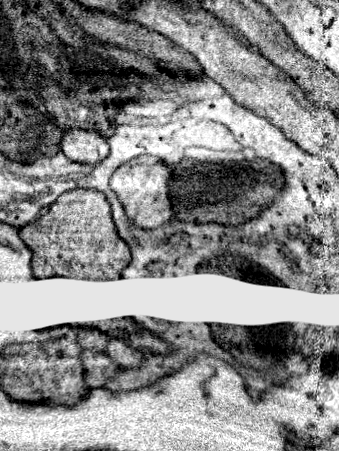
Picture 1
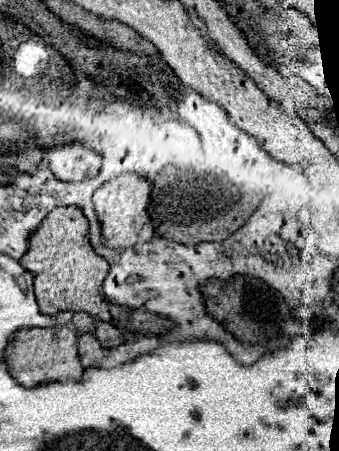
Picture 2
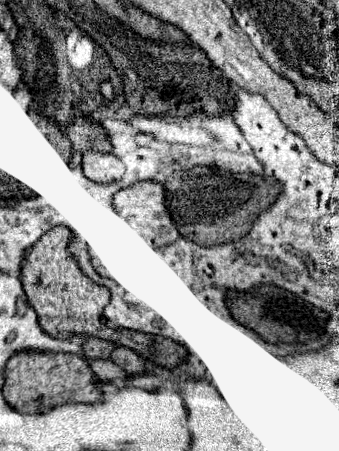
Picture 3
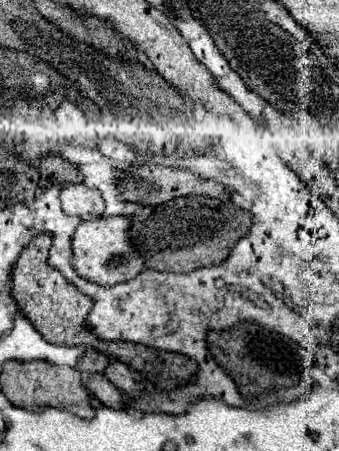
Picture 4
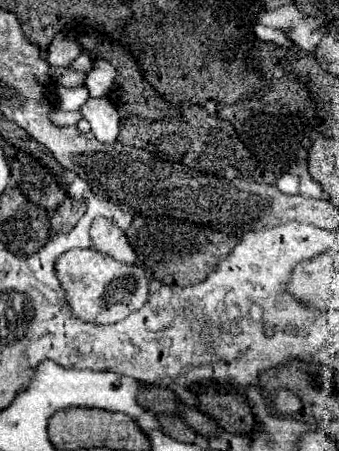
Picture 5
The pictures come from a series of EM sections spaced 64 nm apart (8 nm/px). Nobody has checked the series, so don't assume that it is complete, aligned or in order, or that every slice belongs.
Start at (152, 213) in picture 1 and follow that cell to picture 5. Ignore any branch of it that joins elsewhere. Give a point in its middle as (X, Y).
(101, 291)

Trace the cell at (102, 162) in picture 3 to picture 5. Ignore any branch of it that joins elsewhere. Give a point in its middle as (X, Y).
(108, 239)

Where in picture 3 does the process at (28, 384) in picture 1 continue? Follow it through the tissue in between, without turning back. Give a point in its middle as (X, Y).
(36, 384)

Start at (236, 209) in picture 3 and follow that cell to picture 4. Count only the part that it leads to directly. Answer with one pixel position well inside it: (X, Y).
(181, 235)

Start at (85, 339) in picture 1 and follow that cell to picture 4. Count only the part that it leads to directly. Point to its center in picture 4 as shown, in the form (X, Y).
(94, 364)

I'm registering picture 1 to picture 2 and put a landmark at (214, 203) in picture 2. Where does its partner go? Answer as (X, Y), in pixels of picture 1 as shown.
(222, 187)

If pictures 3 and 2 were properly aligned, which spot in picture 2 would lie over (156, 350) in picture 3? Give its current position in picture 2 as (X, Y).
(147, 327)

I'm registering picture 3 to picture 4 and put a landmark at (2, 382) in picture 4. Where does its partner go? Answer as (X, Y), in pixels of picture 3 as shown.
(7, 393)

